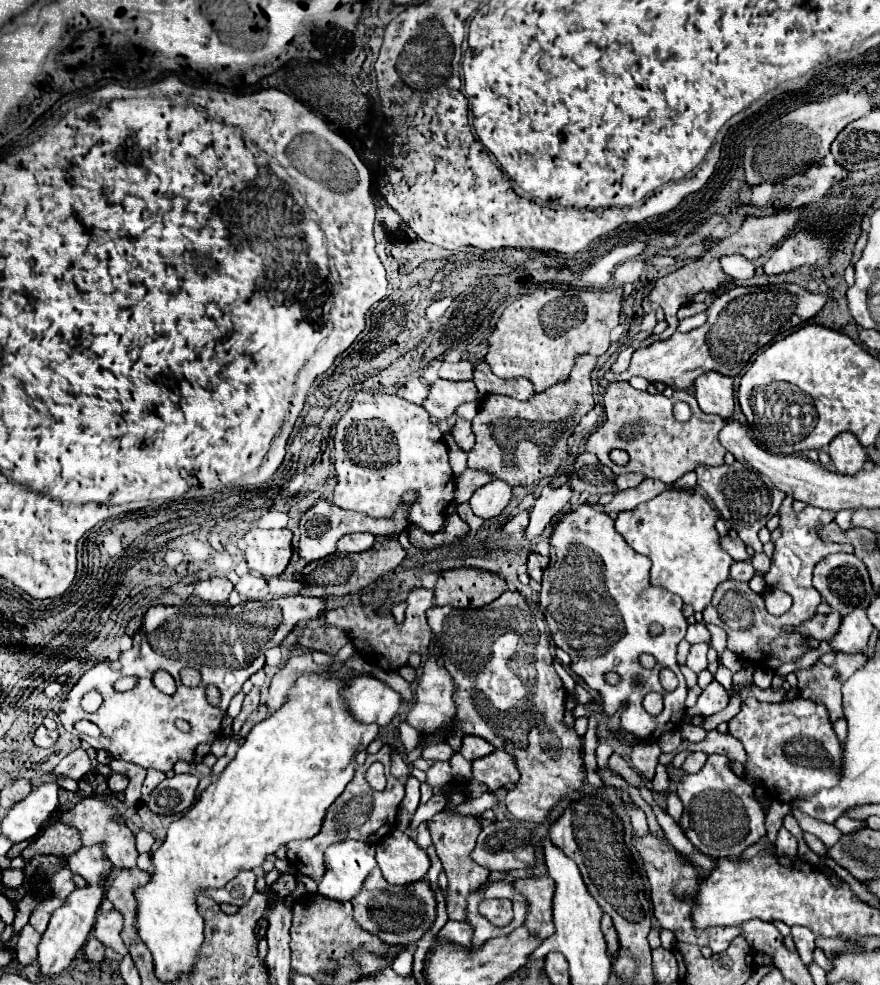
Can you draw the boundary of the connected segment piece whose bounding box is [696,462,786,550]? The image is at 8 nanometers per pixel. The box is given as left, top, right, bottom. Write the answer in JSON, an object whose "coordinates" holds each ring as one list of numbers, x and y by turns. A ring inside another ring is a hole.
{"coordinates":[[734,462,732,466,722,464,716,468,700,468,696,470,696,476,698,476,700,490,714,502,720,518,724,518,724,522,730,522,732,530,738,532,744,544,760,550,758,530,764,528,766,522,778,512,786,494,780,492,764,474,740,462]]}

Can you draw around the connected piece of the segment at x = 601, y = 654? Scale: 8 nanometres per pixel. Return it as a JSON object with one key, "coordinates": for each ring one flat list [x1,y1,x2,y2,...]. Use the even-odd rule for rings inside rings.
{"coordinates":[[582,504,578,510,564,514,564,518,556,524,554,534,550,538,550,564,544,570,542,576,542,588,540,588,540,612,546,618,548,630,552,634,552,640,558,648,570,654,570,670,580,676,588,688,600,692,602,702,604,702,604,712,608,716,616,714,622,704,626,704,626,710,622,710,622,728,630,734,634,734,638,740,658,740,664,732,676,730,682,724,684,718,684,698,686,698,686,680,680,672,680,666,676,662,676,646,686,634,686,618,682,614,682,604,680,596,652,586,650,584,650,560,638,552,634,552,626,540,614,530,614,520,600,512,594,510,594,506],[650,624,660,624,664,632,656,638,648,636,648,626],[640,654,654,654,656,666,652,670,644,668,640,664],[662,668,670,668,674,674,678,674,678,688,674,692,666,692,658,680,658,672],[608,672,616,672,620,676,620,682,610,686,606,684,604,676],[642,676,644,682,636,684,636,678],[648,692,660,692,664,696,664,710,658,716,652,716,644,710,642,700]]}

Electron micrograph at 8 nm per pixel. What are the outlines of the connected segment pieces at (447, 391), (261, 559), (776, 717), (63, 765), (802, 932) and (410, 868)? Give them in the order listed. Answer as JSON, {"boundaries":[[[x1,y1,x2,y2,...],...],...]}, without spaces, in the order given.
{"boundaries":[[[436,380,424,402,424,410,436,420,446,420,456,412,460,404,474,402,476,398,478,398,478,390,472,380,468,382]],[[252,528,244,536,246,562,252,572,268,578,280,576,292,556,292,532,290,530,260,530]],[[746,698,740,714,728,722,728,732,742,742,748,754,748,760,744,762,746,778,750,782,760,782,774,800,792,802,796,796,812,796,822,788,838,784,840,740,836,738,822,704,804,698,782,704]],[[78,748,74,752,70,752,56,768,54,772,50,774,54,780,60,780,60,778,74,778,74,780,80,780,82,776,86,774,96,774,96,766,92,764,90,756,86,750]],[[796,926,796,928,792,928,792,940,794,940,794,944,796,944,796,952,798,952,798,956,802,958,802,962,804,962,804,966,810,966,812,964,812,954,814,954,814,950,816,950,816,936,812,934,812,930,808,930,808,928,800,928,800,926]],[[392,830,378,842,376,862,388,884,406,886,426,876,430,868,428,854,416,846,416,842,400,832]]]}

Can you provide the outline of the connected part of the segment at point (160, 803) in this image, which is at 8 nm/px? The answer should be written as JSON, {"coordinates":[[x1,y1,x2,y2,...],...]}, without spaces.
{"coordinates":[[176,774,174,778,166,778,152,790,148,808,160,816,180,814,192,806,196,786,198,778,194,774]]}

